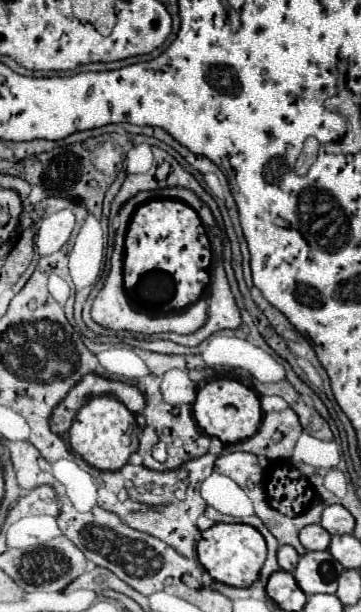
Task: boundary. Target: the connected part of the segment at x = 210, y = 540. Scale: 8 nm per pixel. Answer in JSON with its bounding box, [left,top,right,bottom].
[197,524,265,586]

